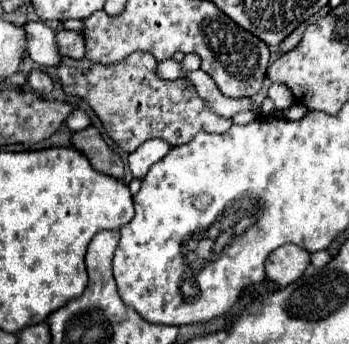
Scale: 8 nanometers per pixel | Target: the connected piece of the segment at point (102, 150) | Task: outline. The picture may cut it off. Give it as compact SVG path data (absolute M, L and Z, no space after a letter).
M89 126L81 132L75 132L71 136L73 148L77 148L79 152L83 152L87 156L87 160L91 162L91 166L97 172L103 172L107 176L113 178L123 178L123 162L121 158L105 144L105 140L101 138L99 130L95 126Z

